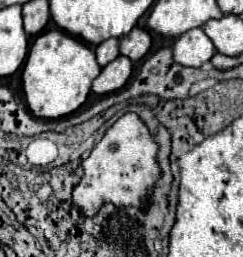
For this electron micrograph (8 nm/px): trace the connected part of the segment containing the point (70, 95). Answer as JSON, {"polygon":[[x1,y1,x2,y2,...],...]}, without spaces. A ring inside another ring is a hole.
{"polygon":[[58,29,40,33,30,47,22,69,22,87,30,111,40,119,60,119,74,113,90,95,92,81,98,73,100,67,96,63,96,55,86,43]]}

